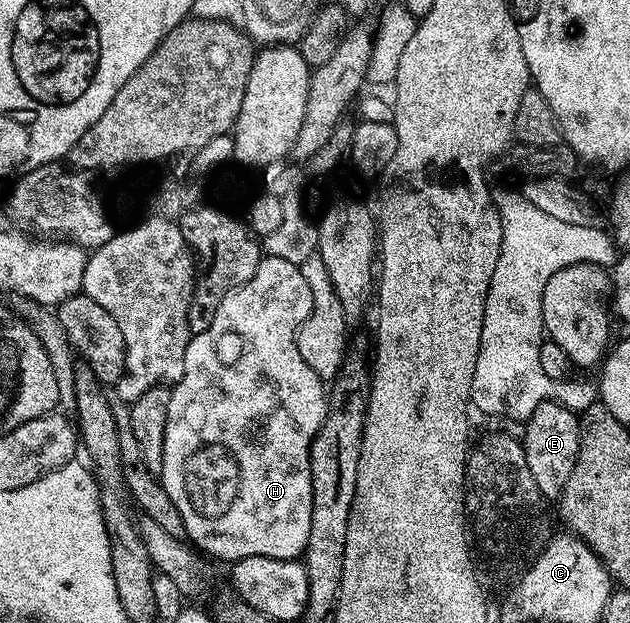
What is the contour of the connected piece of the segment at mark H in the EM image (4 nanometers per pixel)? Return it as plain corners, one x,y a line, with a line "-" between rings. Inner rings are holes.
261,257
258,272
246,280
238,288
234,288
218,304
218,312
214,312
214,320
210,320
210,328
201,334
192,334
188,339
186,360
182,376
171,387
170,412
166,412
166,440
162,448
162,472
158,476
166,488
166,496
174,500
174,508
182,516
184,533
187,541
197,551
203,552
209,559
225,558
228,564
242,560
246,556
266,556
274,560
299,559
306,548
306,540
310,540
310,520
312,519
312,473
310,472
310,452
314,436
322,428
324,419
328,417
330,398
324,395
325,379
320,378
302,360
302,352
298,352
296,329
310,316
312,297
310,287
302,277
300,267
290,264
290,260

